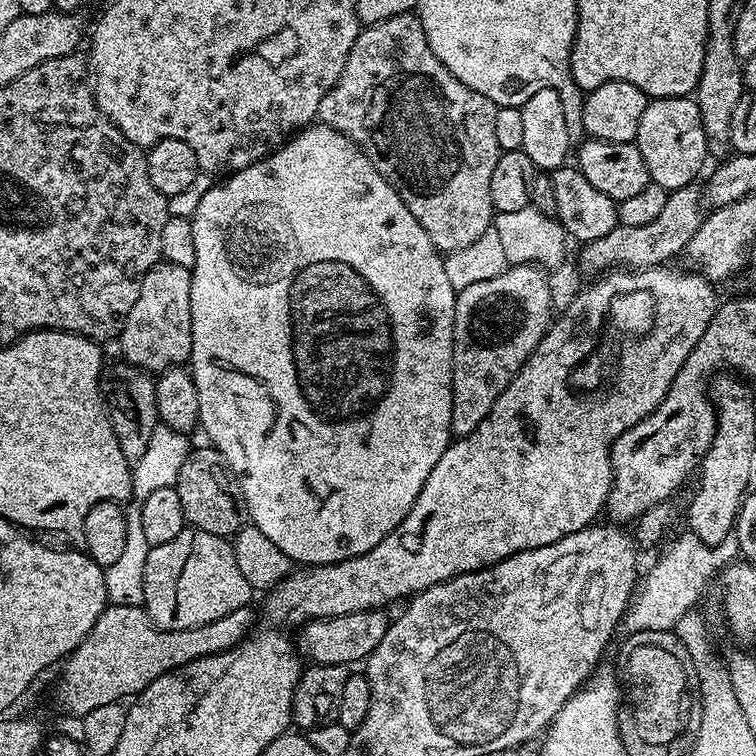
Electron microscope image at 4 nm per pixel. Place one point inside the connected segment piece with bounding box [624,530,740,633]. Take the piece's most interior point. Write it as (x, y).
(677, 579)

